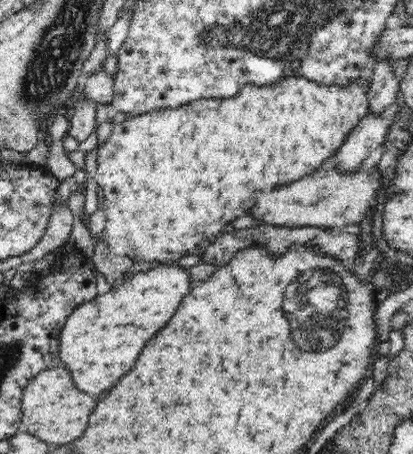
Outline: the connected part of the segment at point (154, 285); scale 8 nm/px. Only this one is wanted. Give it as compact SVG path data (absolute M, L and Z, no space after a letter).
M159 263L138 270L106 294L78 306L66 318L58 338L59 360L66 364L74 385L88 394L110 390L110 386L134 366L142 346L176 314L178 304L192 288L190 284L188 269L176 263Z

